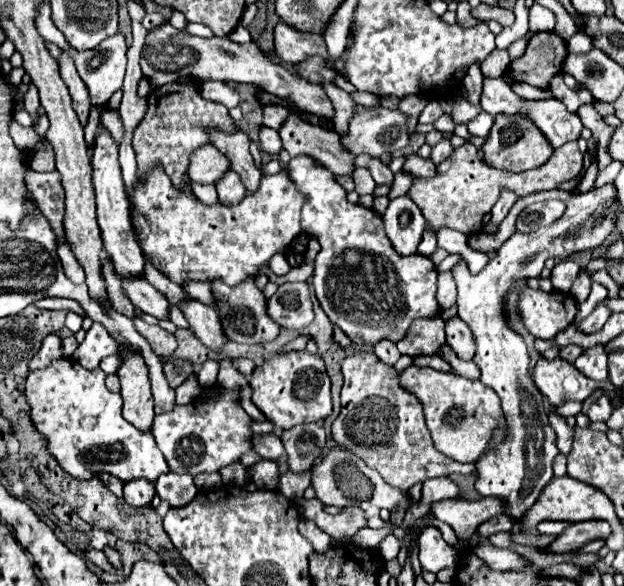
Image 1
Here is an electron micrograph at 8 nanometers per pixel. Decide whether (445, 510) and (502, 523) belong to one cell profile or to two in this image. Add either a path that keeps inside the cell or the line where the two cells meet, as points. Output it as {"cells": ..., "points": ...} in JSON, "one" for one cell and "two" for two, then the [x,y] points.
{"cells":"two","points":[[476,534],[477,528],[482,523],[494,517],[507,514]]}

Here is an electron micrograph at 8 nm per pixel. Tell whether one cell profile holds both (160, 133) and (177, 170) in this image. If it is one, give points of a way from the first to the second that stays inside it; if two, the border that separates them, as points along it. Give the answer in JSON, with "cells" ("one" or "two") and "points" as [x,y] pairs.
{"cells":"one","points":[[184,139],[186,153]]}

